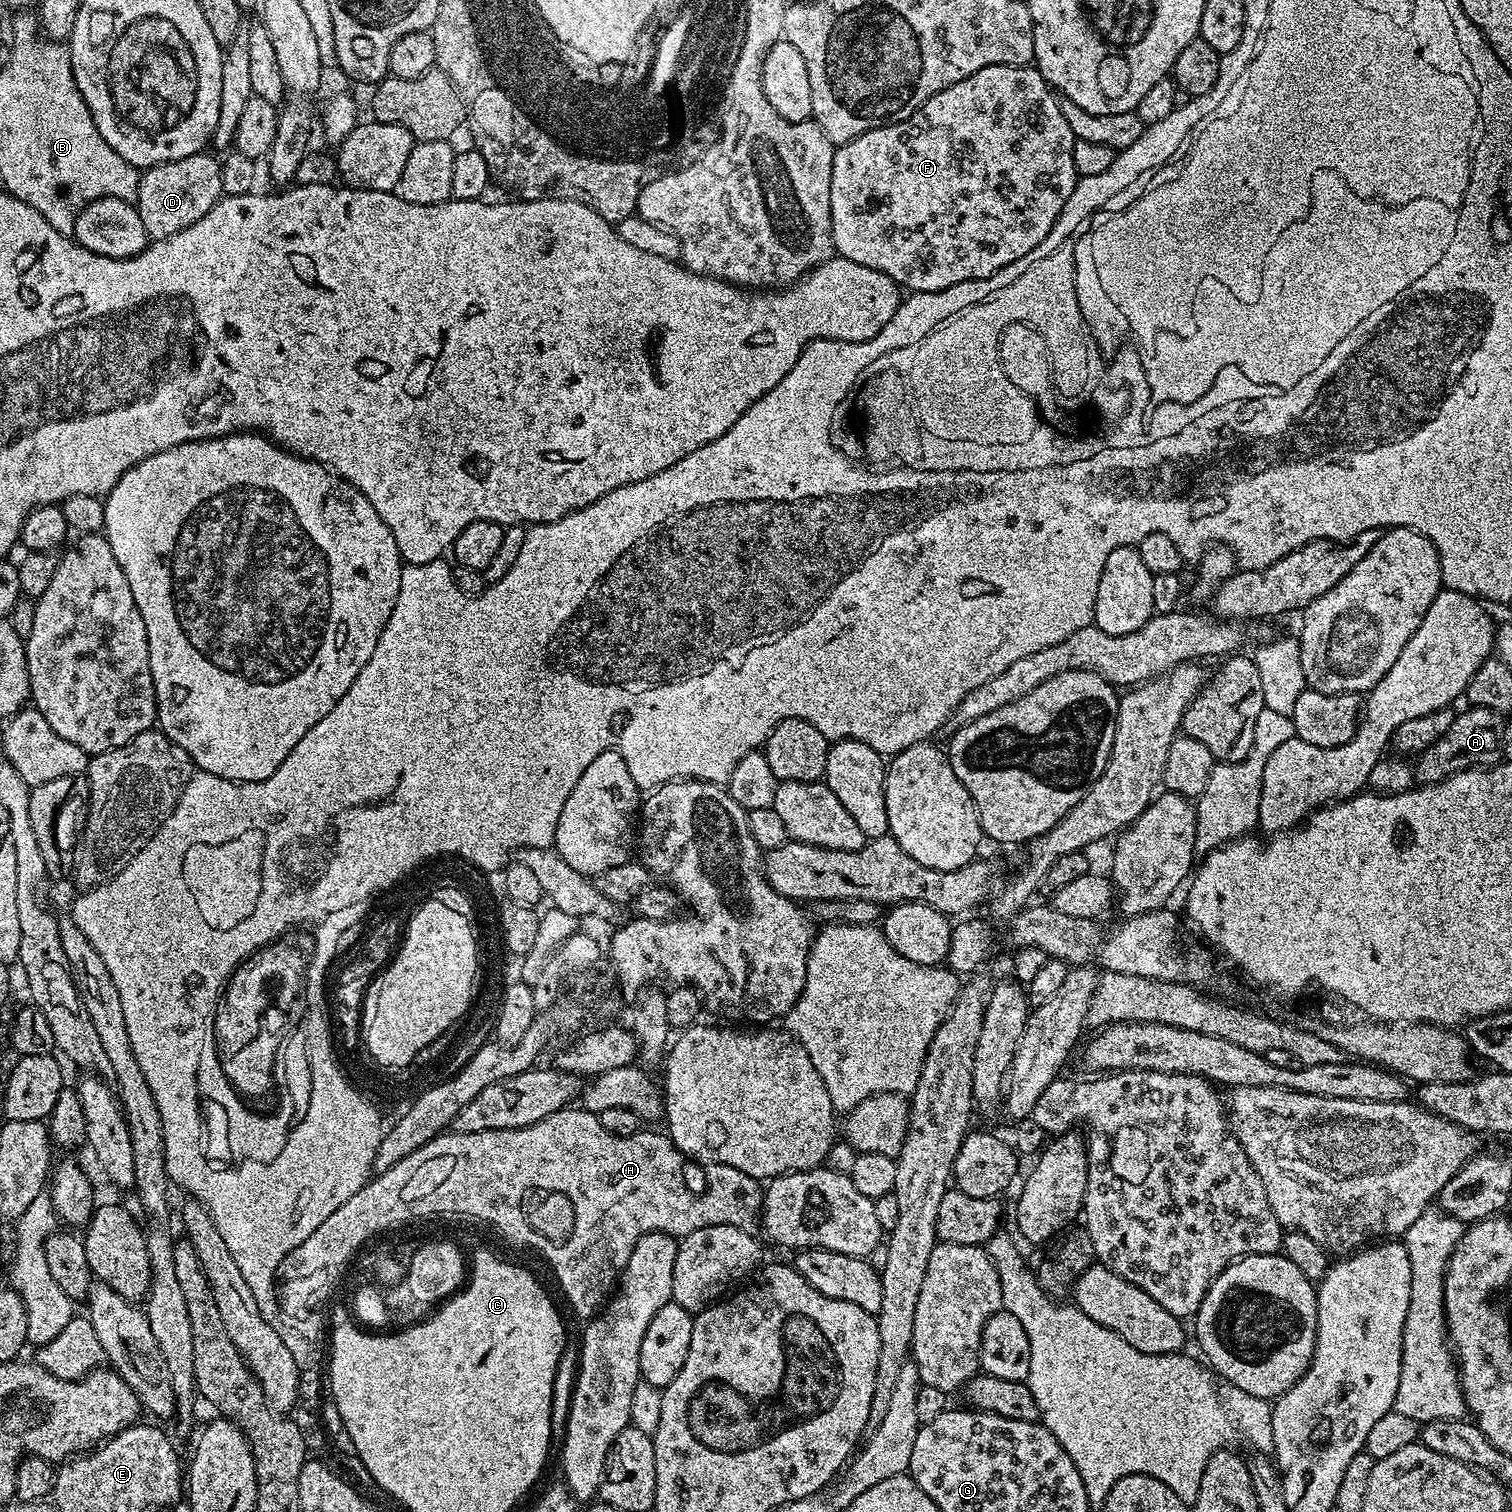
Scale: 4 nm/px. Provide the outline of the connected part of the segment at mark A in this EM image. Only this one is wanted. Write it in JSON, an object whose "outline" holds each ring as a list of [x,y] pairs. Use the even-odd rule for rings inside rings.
{"outline":[[[1468,706],[1465,709],[1464,713],[1461,711],[1456,715],[1450,730],[1446,730],[1446,734],[1442,734],[1442,738],[1438,738],[1438,742],[1434,742],[1425,752],[1421,752],[1415,757],[1414,780],[1417,785],[1437,784],[1459,772],[1483,770],[1492,767],[1493,764],[1501,763],[1502,749],[1504,747],[1505,717],[1489,708]]]}

